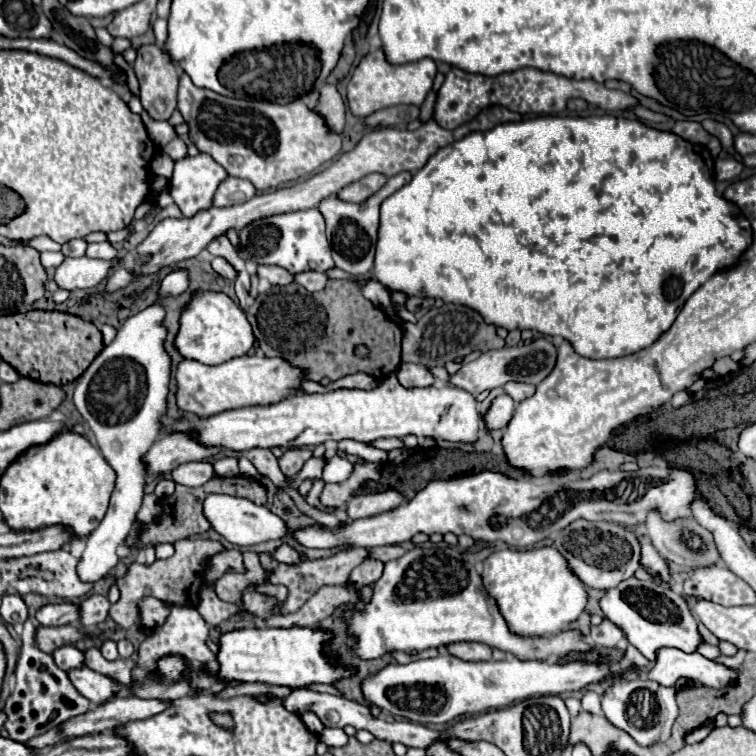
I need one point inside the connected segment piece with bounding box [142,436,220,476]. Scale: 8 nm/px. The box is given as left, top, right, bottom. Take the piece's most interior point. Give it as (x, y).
(164, 455)

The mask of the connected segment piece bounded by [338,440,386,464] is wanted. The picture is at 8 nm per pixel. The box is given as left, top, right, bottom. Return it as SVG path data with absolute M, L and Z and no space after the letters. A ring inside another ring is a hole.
M340 440L338 442L338 448L348 452L348 454L354 454L354 456L360 456L368 462L376 462L376 464L382 464L386 462L386 452L384 450L378 450L378 448L372 448L364 442L356 442L356 440Z

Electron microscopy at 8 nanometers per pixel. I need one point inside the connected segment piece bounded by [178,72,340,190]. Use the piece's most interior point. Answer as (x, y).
(270, 144)

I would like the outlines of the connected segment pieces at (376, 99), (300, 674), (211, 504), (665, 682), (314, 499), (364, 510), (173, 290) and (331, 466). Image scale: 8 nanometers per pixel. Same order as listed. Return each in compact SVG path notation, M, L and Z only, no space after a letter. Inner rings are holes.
M376 50L368 56L364 56L360 60L360 64L356 66L350 84L348 84L348 108L354 116L358 118L366 118L370 114L374 114L376 110L388 108L388 106L396 106L396 104L414 104L420 106L426 98L426 94L432 88L436 76L436 64L428 58L420 60L420 62L412 62L412 64L400 64L400 66L392 66L384 60L382 50Z
M246 628L226 632L220 638L220 676L224 682L266 682L282 684L290 688L304 688L308 684L332 684L352 670L332 664L322 654L322 642L330 640L332 634L320 628Z
M208 494L202 504L204 518L210 522L210 526L224 536L228 542L236 546L254 546L266 540L280 540L286 534L286 524L282 518L272 514L266 506L252 504L250 500L228 496L228 494Z
M660 648L656 650L654 662L646 670L638 670L638 674L644 674L646 678L662 686L674 686L680 676L686 676L710 688L726 688L728 684L738 680L740 670L728 668L698 652L682 652L678 648Z
M316 480L316 482L314 482L314 486L312 486L312 490L310 490L310 492L308 492L308 496L306 496L308 504L322 508L322 504L320 504L320 492L322 492L322 488L324 488L324 482L322 482L322 480Z
M386 490L386 492L368 492L368 494L356 494L352 500L346 502L346 514L352 520L358 518L370 518L384 514L404 502L402 494L396 490Z
M176 270L170 272L168 276L162 278L162 286L160 286L160 296L176 296L180 292L184 292L188 288L188 274L186 270Z
M334 456L334 458L326 460L326 468L324 468L322 480L324 480L324 482L332 482L332 484L334 484L334 482L344 482L344 480L350 478L352 470L354 470L354 464L350 464L350 462L344 460L344 458Z

